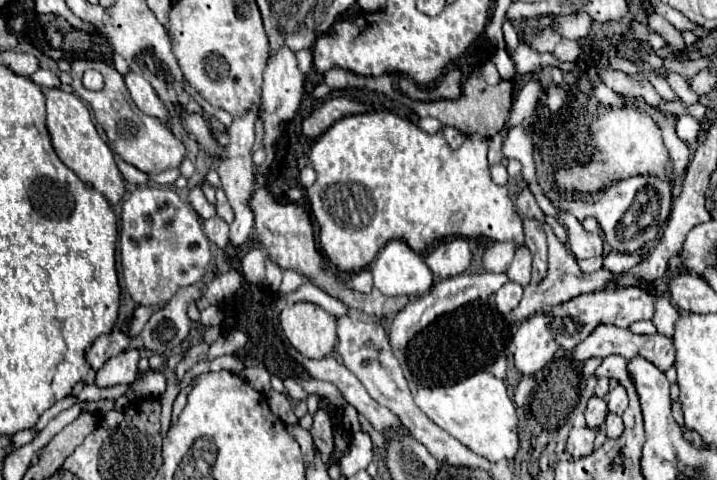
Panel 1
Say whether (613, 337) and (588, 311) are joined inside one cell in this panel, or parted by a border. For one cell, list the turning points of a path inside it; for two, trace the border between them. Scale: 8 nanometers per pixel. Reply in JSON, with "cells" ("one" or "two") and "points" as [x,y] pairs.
{"cells":"two","points":[[568,352],[577,347],[579,343],[585,341],[594,331],[594,328],[598,327],[598,324],[613,324],[621,329],[629,328]]}

